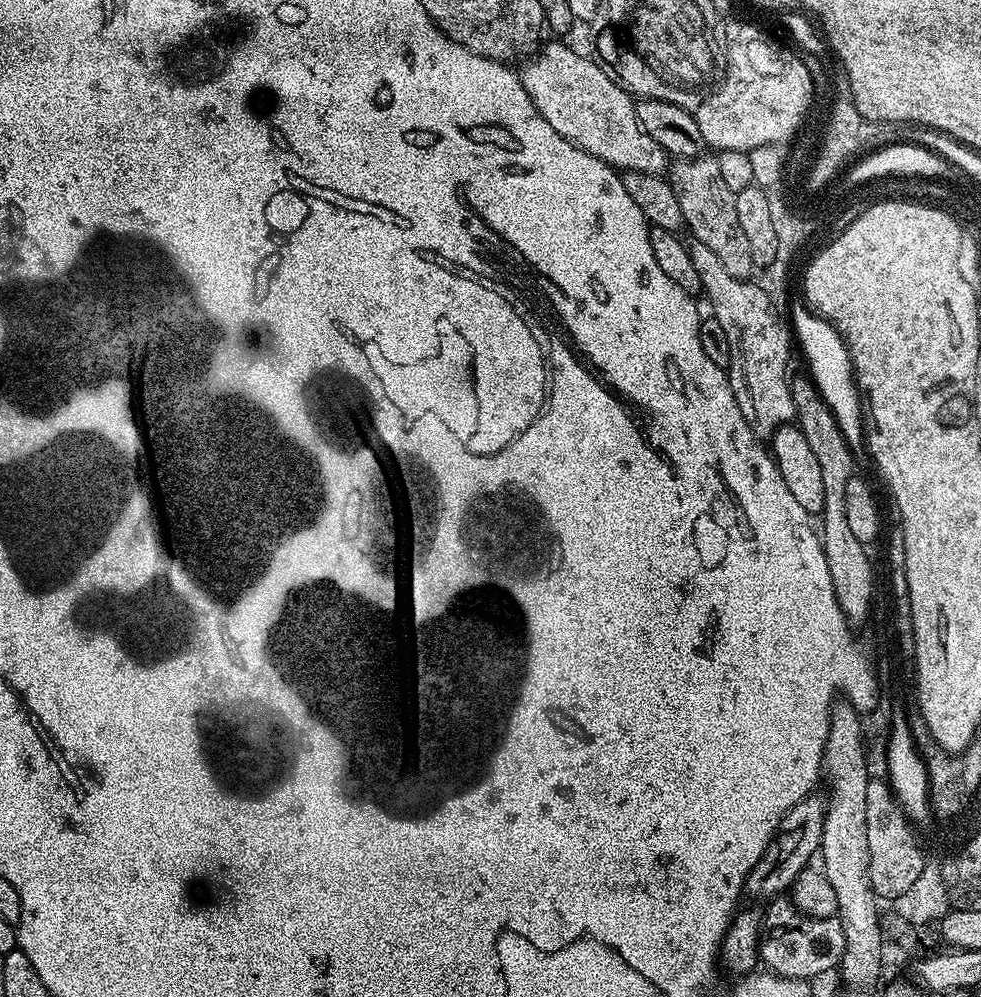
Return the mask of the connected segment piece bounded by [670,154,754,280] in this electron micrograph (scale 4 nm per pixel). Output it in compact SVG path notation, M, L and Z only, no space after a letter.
M701 154L677 159L671 165L671 172L670 183L678 198L678 206L682 206L687 231L692 231L691 235L698 242L710 246L710 250L714 250L714 255L722 261L722 267L730 274L734 274L734 278L749 279L753 275L751 272L754 271L750 241L742 231L742 222L738 222L736 193L732 192L730 186L726 186L722 179L722 169L718 166L716 156Z

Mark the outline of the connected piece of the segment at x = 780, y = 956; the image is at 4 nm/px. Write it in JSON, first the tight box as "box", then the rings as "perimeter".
{"box":[759,898,845,981],"perimeter":[[[788,898],[775,899],[763,909],[759,959],[767,971],[775,972],[777,976],[811,981],[812,976],[820,976],[831,968],[833,971],[839,965],[845,946],[839,918],[805,918]]]}

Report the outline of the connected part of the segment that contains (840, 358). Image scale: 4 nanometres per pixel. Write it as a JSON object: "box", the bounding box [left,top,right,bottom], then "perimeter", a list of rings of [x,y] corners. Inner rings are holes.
{"box":[790,300,866,464],"perimeter":[[[802,300],[790,302],[792,320],[790,324],[799,342],[800,349],[806,354],[808,360],[809,377],[822,394],[823,400],[835,414],[835,421],[846,438],[848,449],[851,450],[853,461],[860,464],[866,458],[866,436],[864,433],[864,418],[862,394],[856,384],[855,372],[852,369],[852,359],[848,347],[840,336],[840,332],[819,313],[812,311]],[[810,336],[810,338],[804,338]]]}

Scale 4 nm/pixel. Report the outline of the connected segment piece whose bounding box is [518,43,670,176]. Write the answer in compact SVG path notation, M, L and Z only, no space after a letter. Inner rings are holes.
M546 44L535 54L527 57L519 65L521 68L518 68L522 86L526 94L530 94L542 118L546 118L546 122L550 122L550 126L554 126L554 130L562 134L562 138L566 138L566 142L589 152L594 158L606 162L614 169L661 175L669 167L670 157L662 146L658 146L658 142L654 142L654 138L650 138L650 134L646 134L642 122L638 122L636 100L621 84L616 83L591 55L583 56L568 44Z

